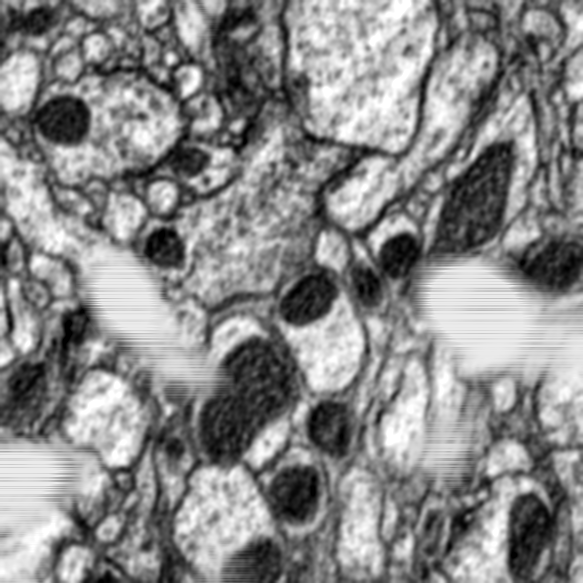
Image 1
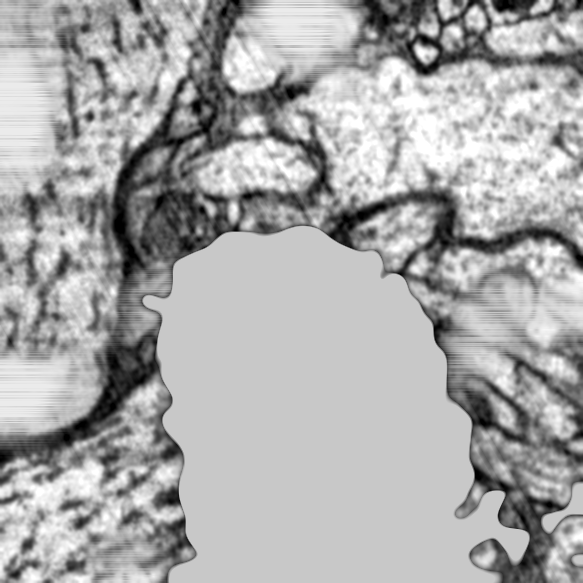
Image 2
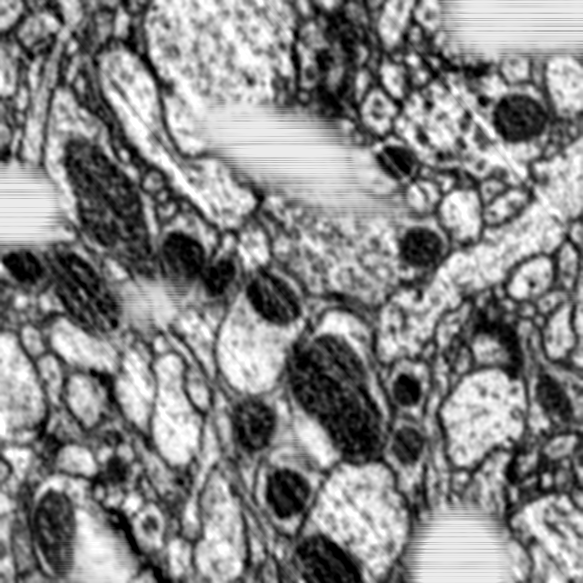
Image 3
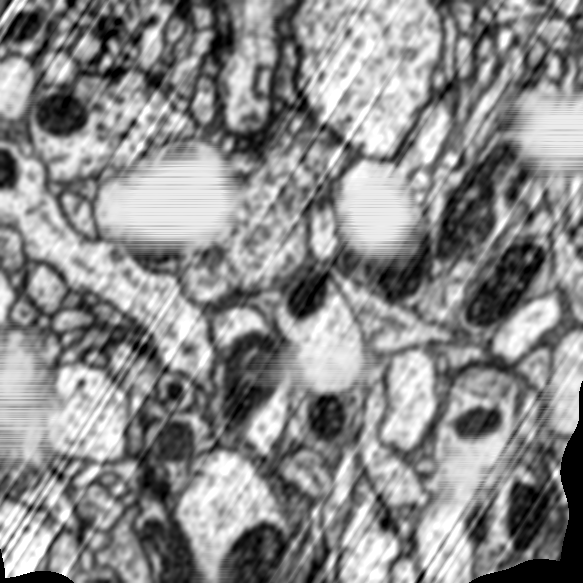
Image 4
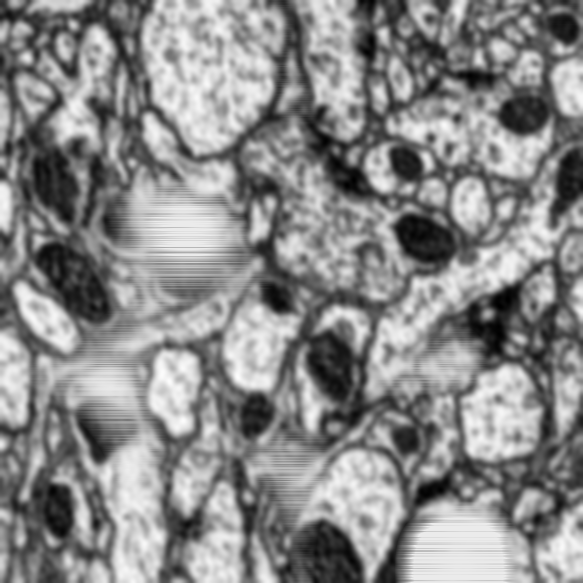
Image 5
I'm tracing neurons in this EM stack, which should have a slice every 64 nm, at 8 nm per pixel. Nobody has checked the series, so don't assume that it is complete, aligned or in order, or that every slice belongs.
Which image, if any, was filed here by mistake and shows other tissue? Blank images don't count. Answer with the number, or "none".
2

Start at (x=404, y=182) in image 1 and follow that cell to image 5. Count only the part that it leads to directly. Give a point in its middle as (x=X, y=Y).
(x=217, y=177)

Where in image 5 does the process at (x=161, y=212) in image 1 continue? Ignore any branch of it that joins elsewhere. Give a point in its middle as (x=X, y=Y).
(x=433, y=193)

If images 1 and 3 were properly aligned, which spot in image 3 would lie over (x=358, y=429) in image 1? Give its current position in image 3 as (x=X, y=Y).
(x=224, y=429)

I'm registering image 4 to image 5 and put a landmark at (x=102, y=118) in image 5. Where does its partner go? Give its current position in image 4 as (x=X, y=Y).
(x=480, y=118)

